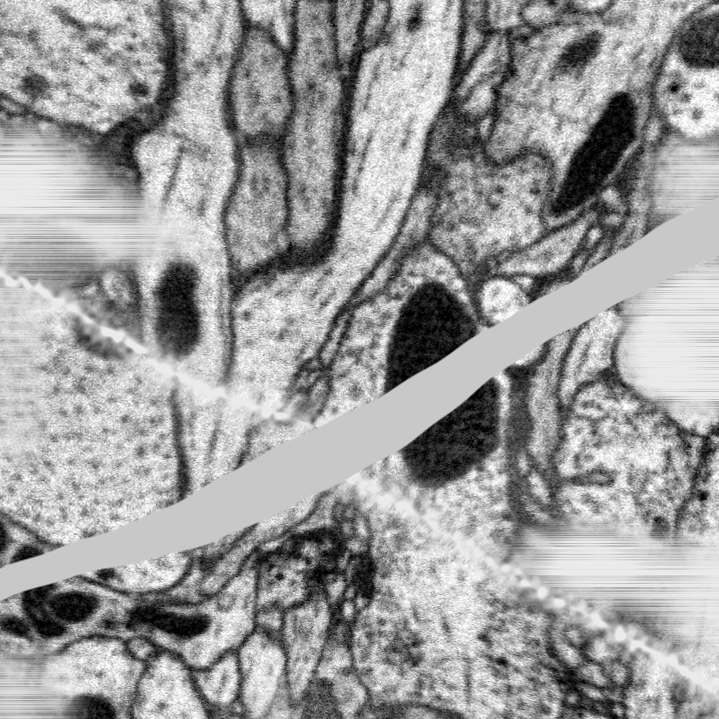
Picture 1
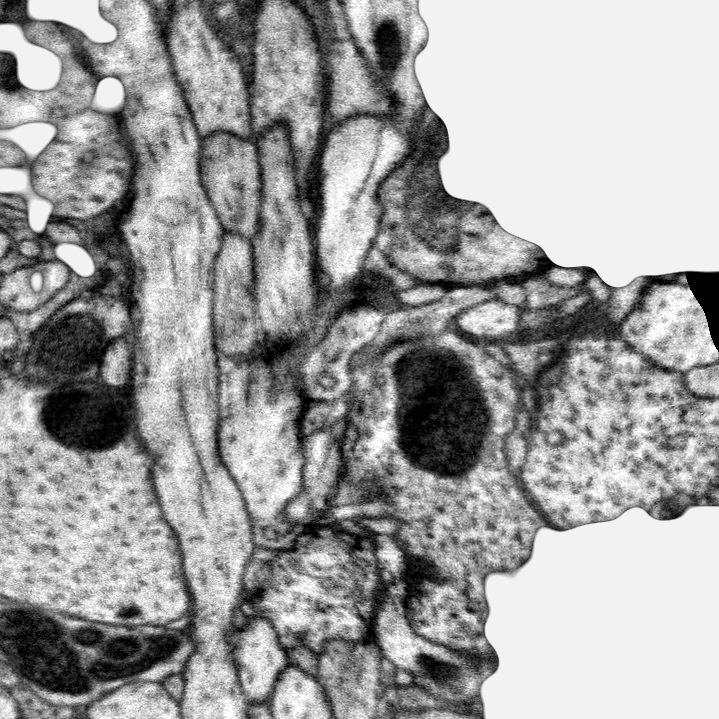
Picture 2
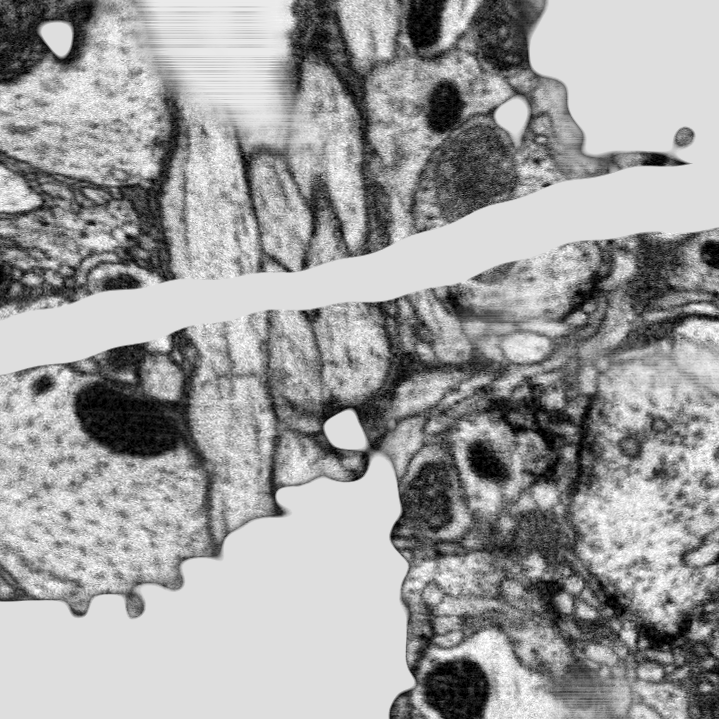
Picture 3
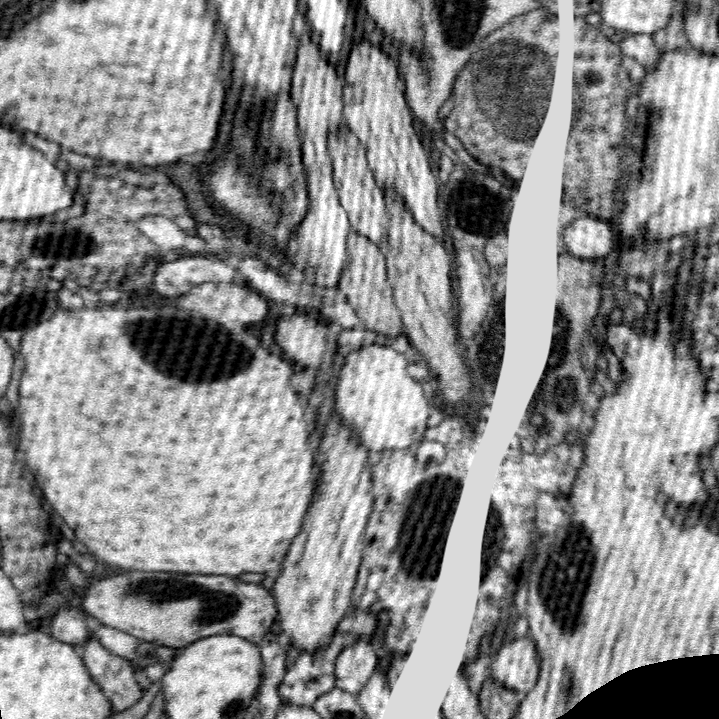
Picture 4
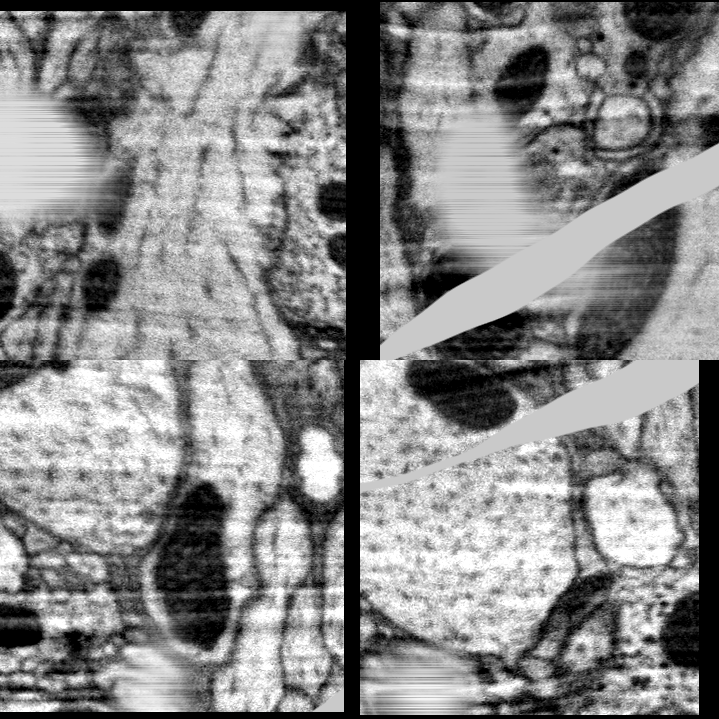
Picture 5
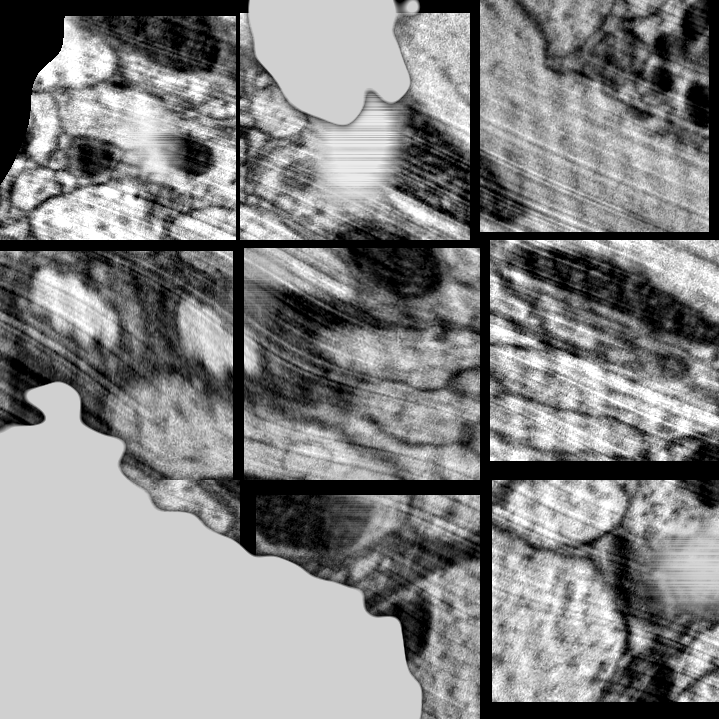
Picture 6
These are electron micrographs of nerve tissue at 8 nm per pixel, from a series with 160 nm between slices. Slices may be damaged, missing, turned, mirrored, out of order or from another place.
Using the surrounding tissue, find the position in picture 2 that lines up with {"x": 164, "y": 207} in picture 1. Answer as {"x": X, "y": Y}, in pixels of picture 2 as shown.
{"x": 160, "y": 265}

